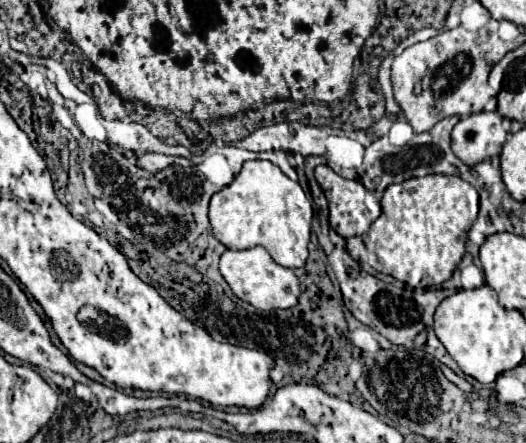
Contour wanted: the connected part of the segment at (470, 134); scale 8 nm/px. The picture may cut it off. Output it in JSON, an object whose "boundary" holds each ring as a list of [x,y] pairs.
{"boundary":[[[472,113],[452,129],[452,149],[466,163],[476,165],[502,151],[508,131],[498,113]]]}

